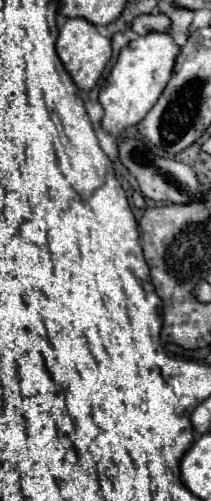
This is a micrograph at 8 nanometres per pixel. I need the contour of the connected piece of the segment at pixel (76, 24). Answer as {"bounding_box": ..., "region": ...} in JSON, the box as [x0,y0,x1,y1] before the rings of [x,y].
{"bounding_box":[55,17,111,91],"region":[[[79,17],[67,19],[67,23],[59,29],[59,39],[57,39],[55,47],[57,47],[57,55],[63,63],[63,67],[67,69],[67,73],[71,75],[71,79],[75,81],[75,85],[81,91],[91,91],[97,85],[107,61],[111,59],[111,41],[107,37],[103,37],[95,29],[95,25],[91,25],[85,19],[79,19]]]}

